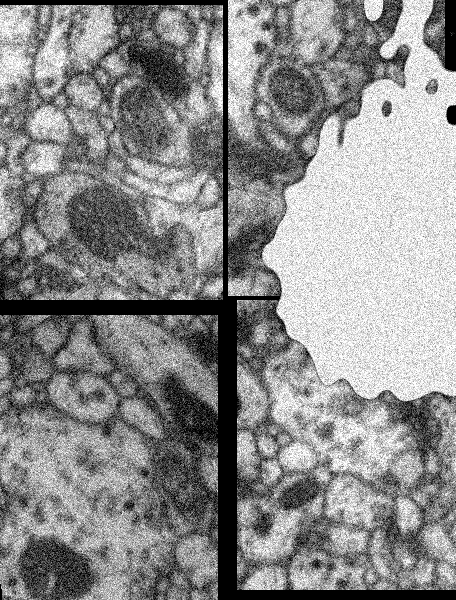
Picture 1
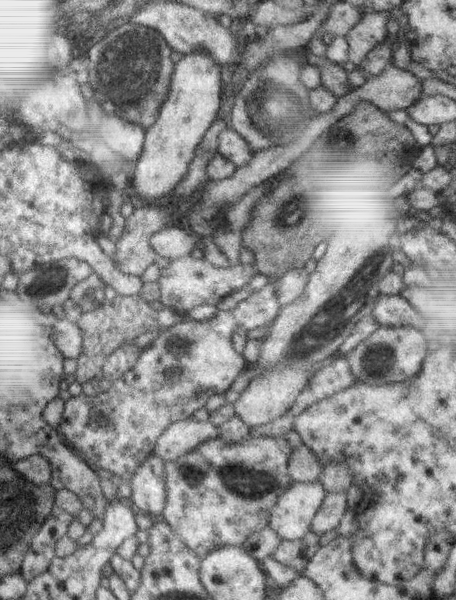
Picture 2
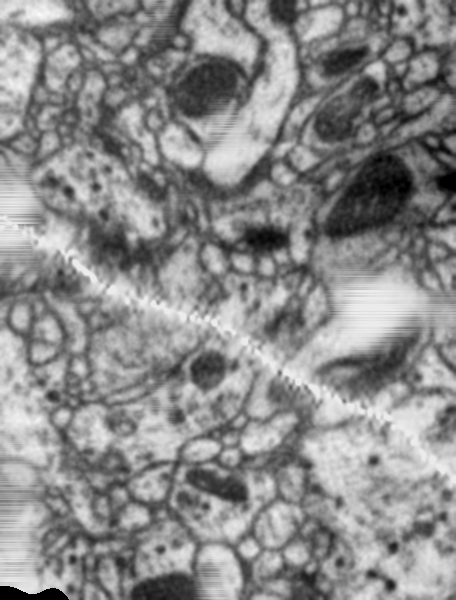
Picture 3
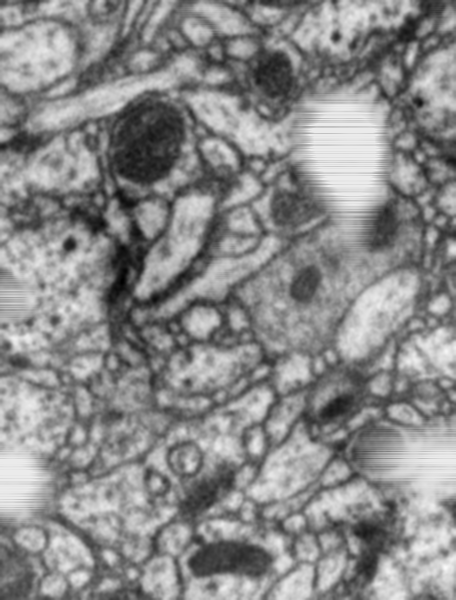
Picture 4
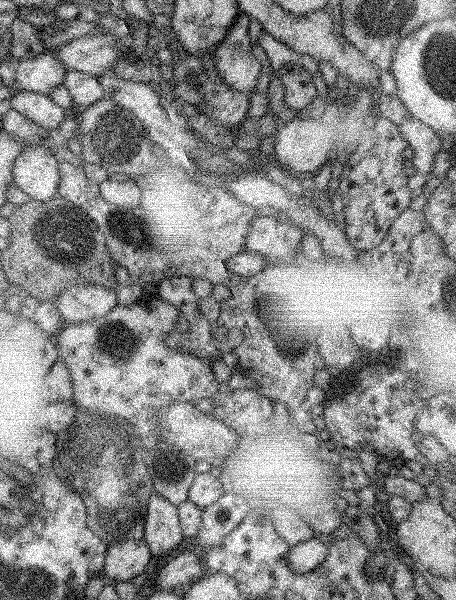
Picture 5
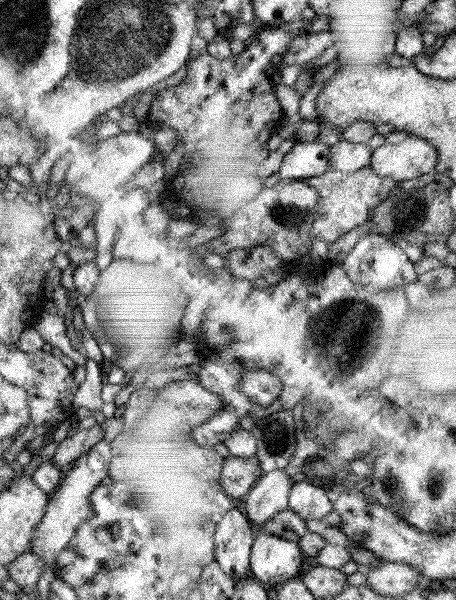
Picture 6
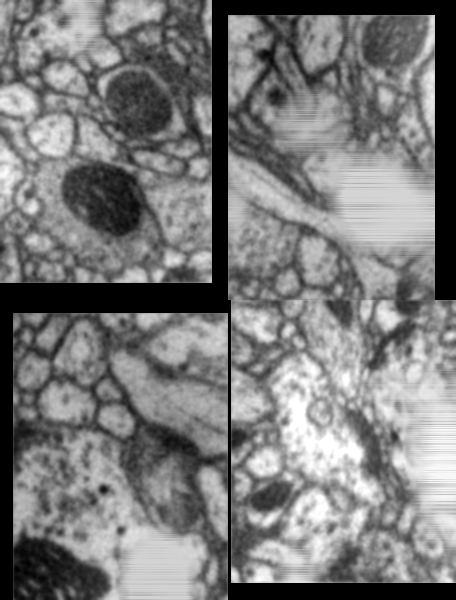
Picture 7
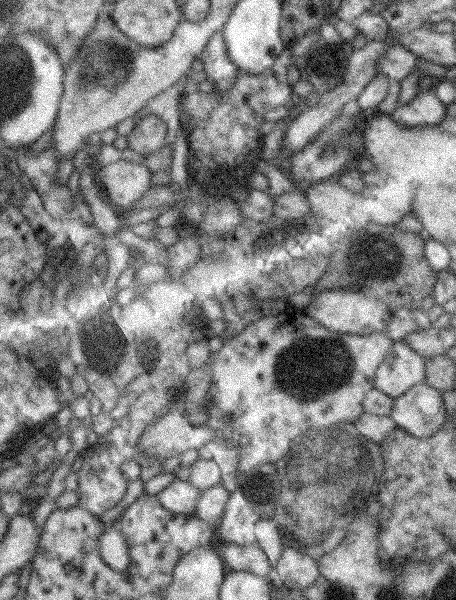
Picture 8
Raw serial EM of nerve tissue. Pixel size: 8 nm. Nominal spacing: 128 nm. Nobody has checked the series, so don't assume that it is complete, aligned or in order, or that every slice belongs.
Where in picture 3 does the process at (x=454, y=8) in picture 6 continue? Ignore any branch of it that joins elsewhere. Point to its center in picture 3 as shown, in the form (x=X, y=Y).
(x=313, y=25)

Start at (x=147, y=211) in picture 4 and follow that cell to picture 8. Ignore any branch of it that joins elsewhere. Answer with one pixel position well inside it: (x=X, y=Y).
(x=123, y=182)

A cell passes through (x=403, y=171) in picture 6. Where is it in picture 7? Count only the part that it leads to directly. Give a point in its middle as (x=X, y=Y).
(x=52, y=135)

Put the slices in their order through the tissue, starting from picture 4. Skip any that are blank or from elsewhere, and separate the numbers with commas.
4, 2, 3, 1, 7, 5, 8, 6

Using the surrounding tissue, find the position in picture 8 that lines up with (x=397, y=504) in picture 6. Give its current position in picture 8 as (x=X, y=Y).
(x=378, y=564)

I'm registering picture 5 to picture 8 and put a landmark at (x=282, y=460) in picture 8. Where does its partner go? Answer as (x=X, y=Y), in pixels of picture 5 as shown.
(x=146, y=439)

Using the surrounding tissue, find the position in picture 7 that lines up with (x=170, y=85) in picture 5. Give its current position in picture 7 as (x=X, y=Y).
(x=203, y=75)

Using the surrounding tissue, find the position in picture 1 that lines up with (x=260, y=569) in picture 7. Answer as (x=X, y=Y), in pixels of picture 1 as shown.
(x=301, y=558)

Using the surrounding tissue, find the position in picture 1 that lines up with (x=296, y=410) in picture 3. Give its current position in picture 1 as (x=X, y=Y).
(x=186, y=436)

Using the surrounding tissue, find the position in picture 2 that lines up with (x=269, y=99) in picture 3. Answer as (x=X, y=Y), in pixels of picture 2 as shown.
(x=197, y=69)

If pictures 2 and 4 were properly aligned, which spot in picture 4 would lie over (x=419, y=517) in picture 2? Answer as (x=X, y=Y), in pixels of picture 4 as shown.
(x=408, y=599)

